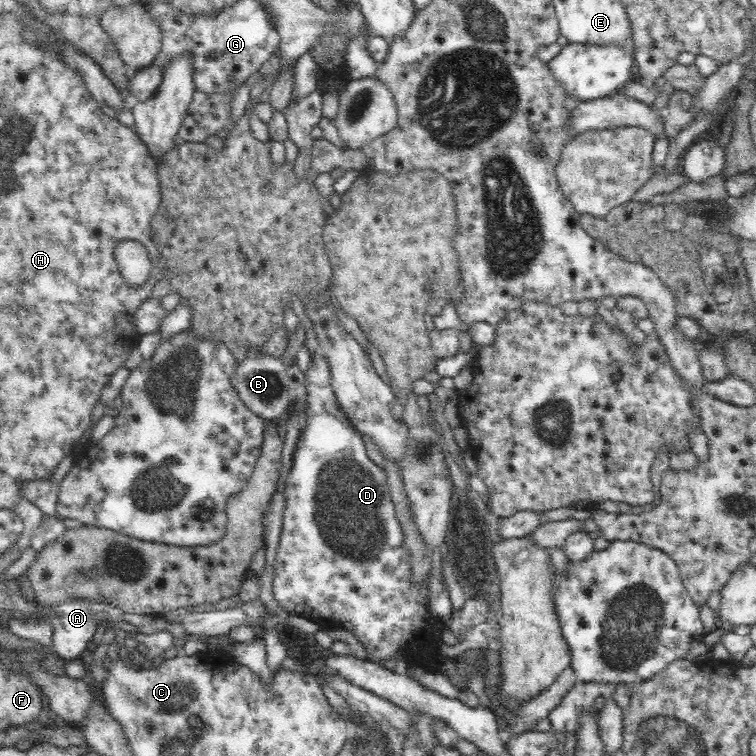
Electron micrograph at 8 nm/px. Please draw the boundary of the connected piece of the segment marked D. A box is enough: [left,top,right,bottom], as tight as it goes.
[274,351,486,690]

